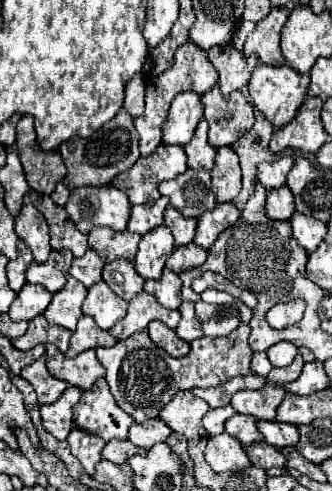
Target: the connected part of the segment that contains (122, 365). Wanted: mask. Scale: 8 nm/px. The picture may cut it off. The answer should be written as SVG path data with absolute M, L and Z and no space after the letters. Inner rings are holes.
M240 325L226 337L200 337L192 341L192 351L186 357L170 357L164 349L156 347L146 331L134 333L124 341L118 341L114 347L98 347L96 357L106 369L106 381L116 403L136 421L158 417L160 409L172 401L178 391L194 387L216 387L238 375L254 373L250 369L252 349L248 345L250 327Z

